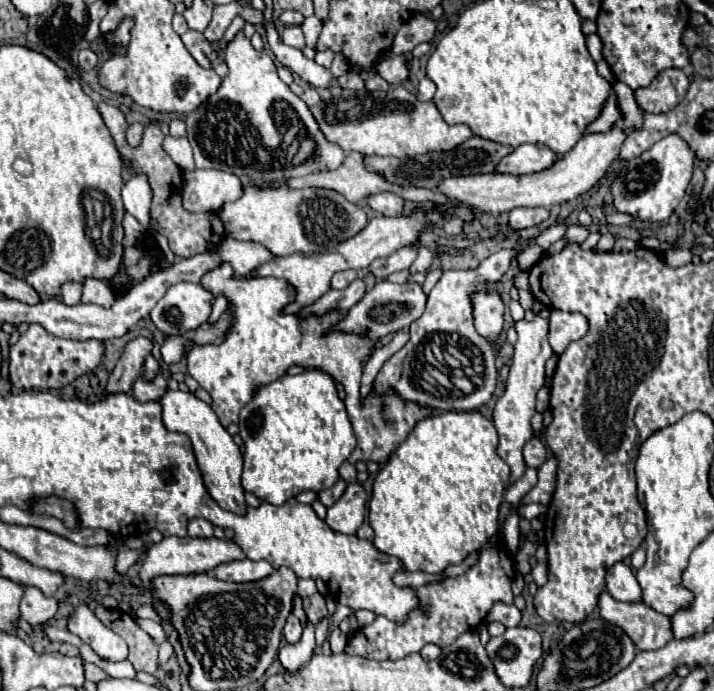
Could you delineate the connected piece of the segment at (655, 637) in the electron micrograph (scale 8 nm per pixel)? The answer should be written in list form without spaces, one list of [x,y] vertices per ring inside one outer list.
[[[602,592],[598,600],[598,612],[606,622],[622,628],[638,650],[660,650],[674,640],[672,622],[668,616],[648,608],[644,602],[626,604],[612,600],[608,592]]]

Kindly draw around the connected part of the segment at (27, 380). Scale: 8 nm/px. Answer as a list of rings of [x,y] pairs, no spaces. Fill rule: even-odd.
[[[28,324],[28,330],[10,348],[10,382],[18,390],[62,390],[78,376],[92,372],[104,354],[102,340],[60,340],[50,336],[40,324]]]

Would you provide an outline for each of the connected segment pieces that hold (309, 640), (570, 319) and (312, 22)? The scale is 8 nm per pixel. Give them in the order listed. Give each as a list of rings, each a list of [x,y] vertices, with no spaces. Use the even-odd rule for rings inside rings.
[[[308,620],[304,626],[304,634],[300,638],[298,644],[294,646],[282,646],[278,650],[278,660],[284,666],[284,670],[294,672],[298,670],[302,664],[306,664],[316,648],[316,640],[314,640],[314,624]]]
[[[550,312],[548,342],[556,356],[560,356],[566,346],[580,340],[588,332],[588,320],[578,312]]]
[[[308,16],[308,18],[304,18],[300,28],[302,28],[304,36],[306,36],[306,46],[314,48],[316,40],[318,40],[318,34],[320,34],[320,28],[322,28],[322,20],[318,20],[316,16]]]

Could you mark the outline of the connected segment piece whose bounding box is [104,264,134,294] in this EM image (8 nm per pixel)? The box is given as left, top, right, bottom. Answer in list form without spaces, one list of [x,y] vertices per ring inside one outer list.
[[[120,264],[120,268],[118,268],[118,272],[112,276],[112,278],[108,278],[108,280],[104,280],[108,286],[112,286],[114,288],[114,292],[118,294],[124,294],[130,286],[132,286],[132,282],[134,282],[134,278],[126,272],[126,266],[124,264]]]

